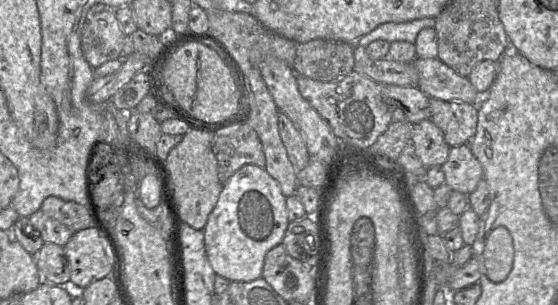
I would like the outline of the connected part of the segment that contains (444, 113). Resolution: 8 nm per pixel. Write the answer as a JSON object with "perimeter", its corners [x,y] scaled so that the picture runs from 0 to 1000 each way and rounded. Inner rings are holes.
{"perimeter":[[[778,318],[769,328],[771,393],[790,423],[805,482],[839,469],[855,426],[853,341],[796,331]]]}

